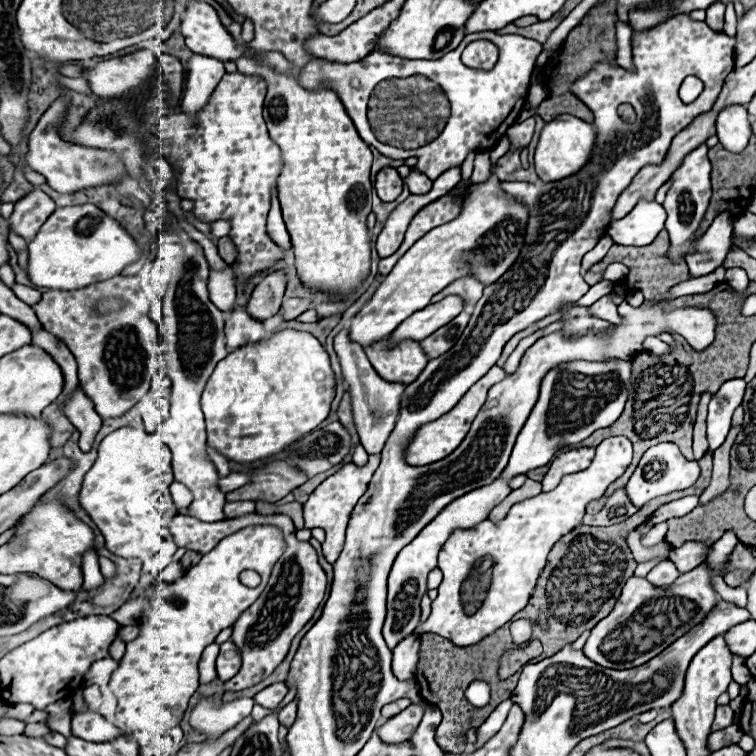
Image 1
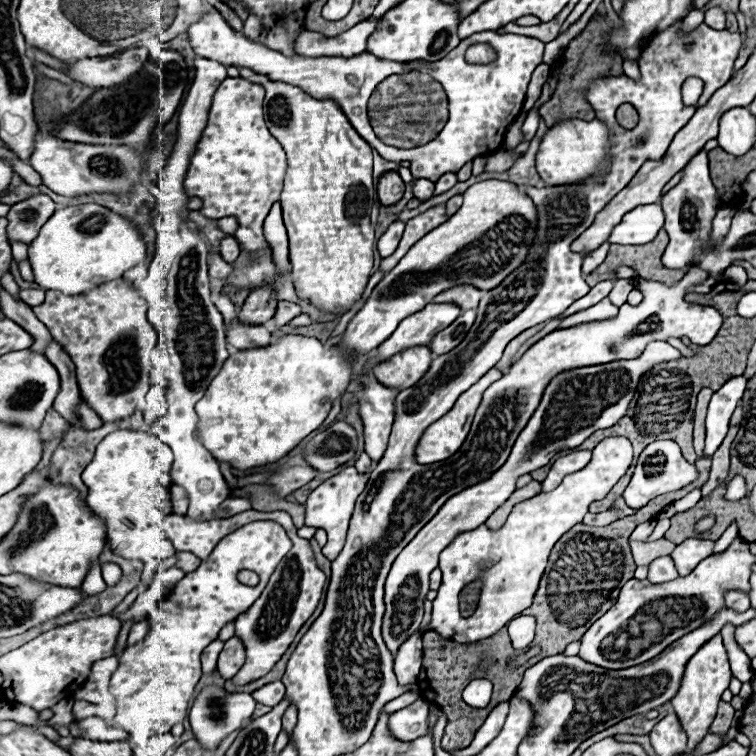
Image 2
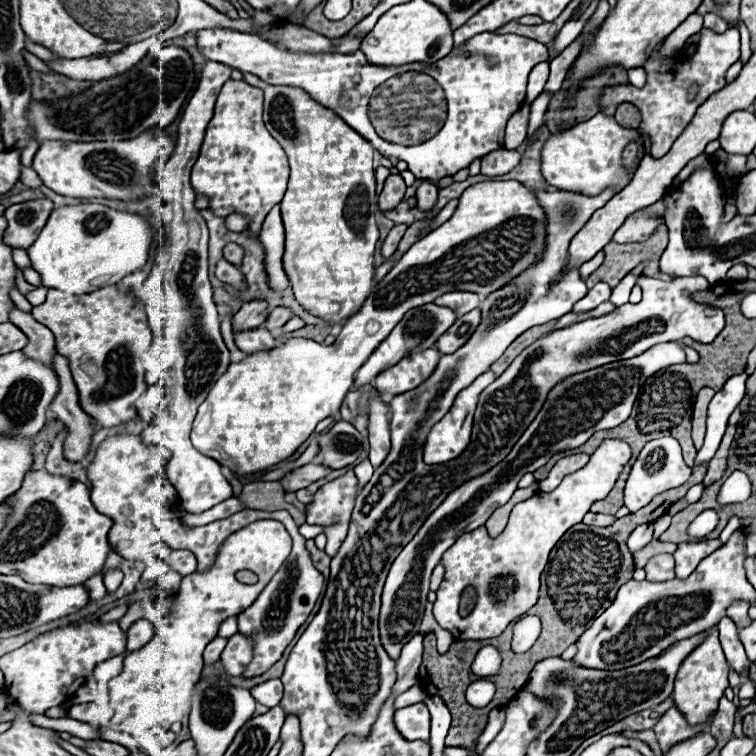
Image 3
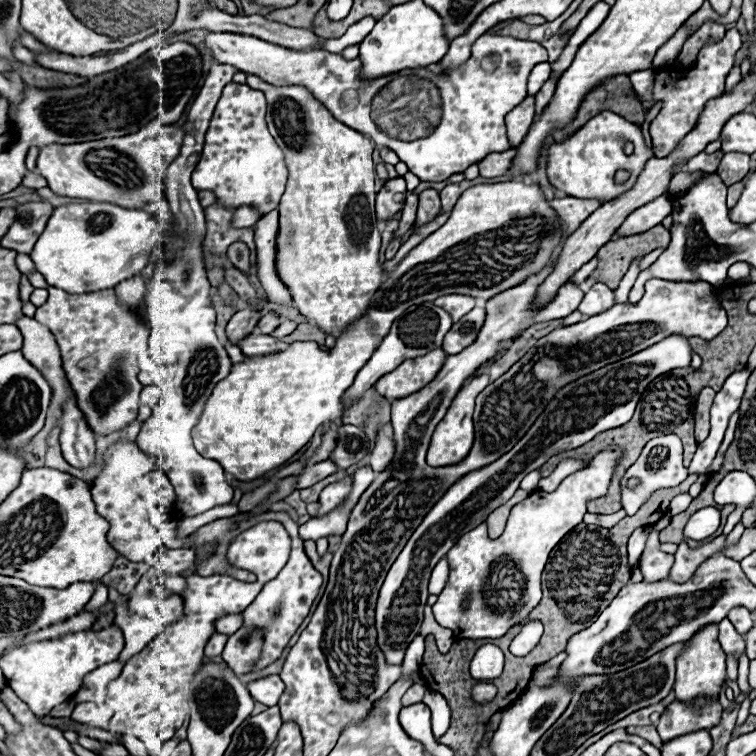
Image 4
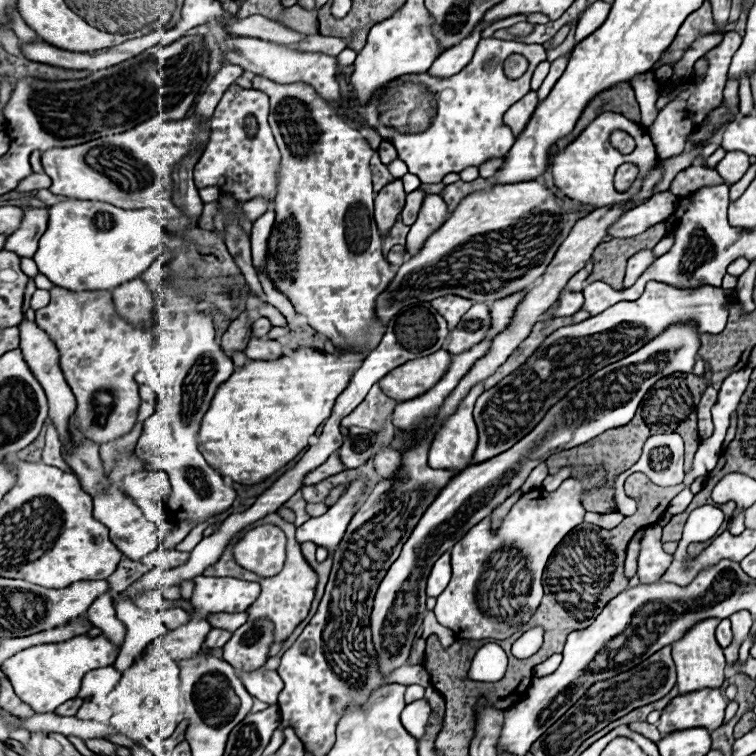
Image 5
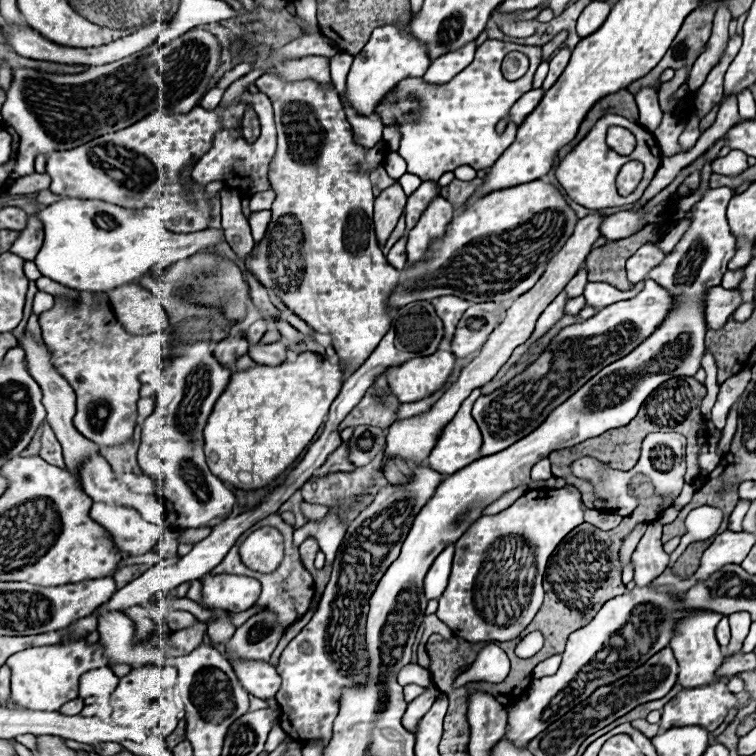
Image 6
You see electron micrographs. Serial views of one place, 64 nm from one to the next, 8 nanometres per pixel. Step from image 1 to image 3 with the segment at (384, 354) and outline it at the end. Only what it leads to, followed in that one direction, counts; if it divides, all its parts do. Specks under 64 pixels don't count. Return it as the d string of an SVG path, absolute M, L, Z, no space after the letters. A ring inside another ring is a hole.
M432 348L428 352L410 354L404 360L400 360L396 366L384 370L380 376L376 376L374 386L384 396L398 396L404 394L416 386L420 386L438 366L438 360L442 354Z

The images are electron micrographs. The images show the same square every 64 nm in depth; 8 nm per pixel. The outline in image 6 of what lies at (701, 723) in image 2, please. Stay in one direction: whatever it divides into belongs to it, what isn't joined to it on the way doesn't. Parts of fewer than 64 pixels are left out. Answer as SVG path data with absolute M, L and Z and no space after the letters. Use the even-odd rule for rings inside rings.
M688 610L686 616L682 616L678 620L678 624L674 626L674 634L670 640L670 648L674 650L674 656L680 664L680 674L678 674L678 682L684 688L694 688L696 684L712 684L716 680L720 680L716 676L716 668L720 666L722 650L720 644L716 640L716 624L722 616L718 612L708 612L708 610Z

